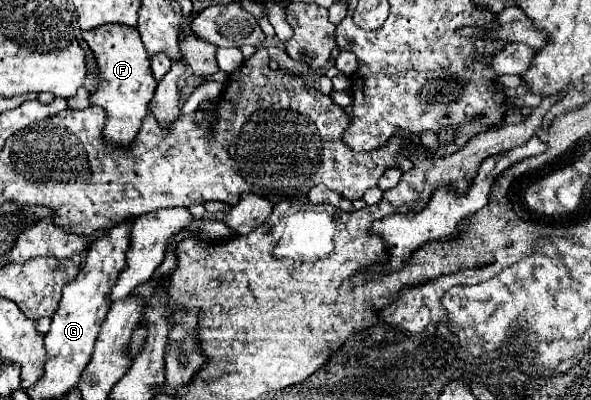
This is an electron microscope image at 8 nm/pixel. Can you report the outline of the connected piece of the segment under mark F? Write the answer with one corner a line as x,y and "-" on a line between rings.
102,25
100,29
92,29
82,33
82,39
94,53
100,85
94,93
90,93
90,105
98,105
106,111
106,123
102,137
110,145
128,147
142,125
142,119
148,113
148,103
154,97
156,79
150,71
150,55
146,53
138,29
124,25

